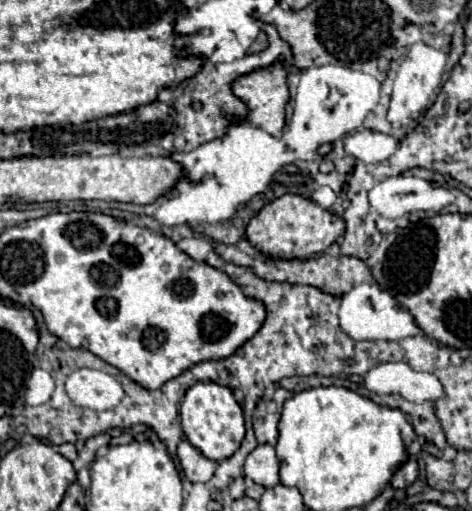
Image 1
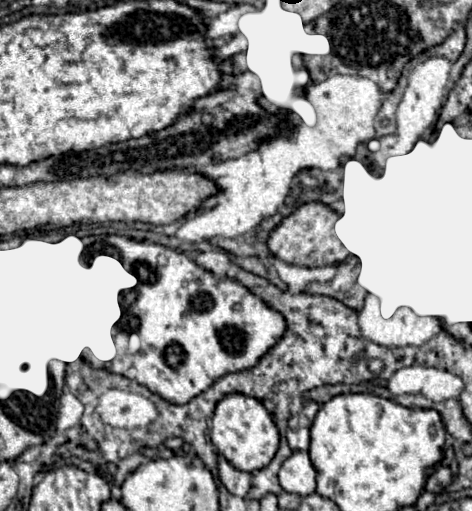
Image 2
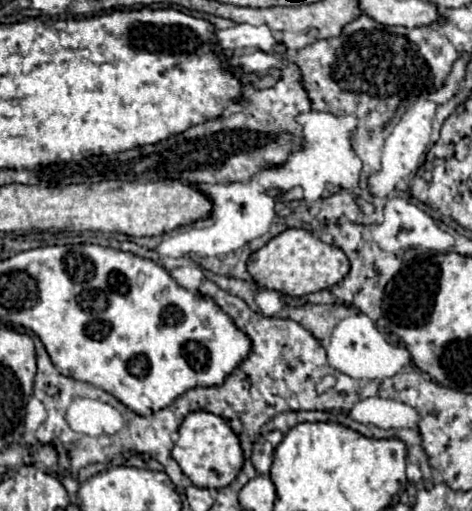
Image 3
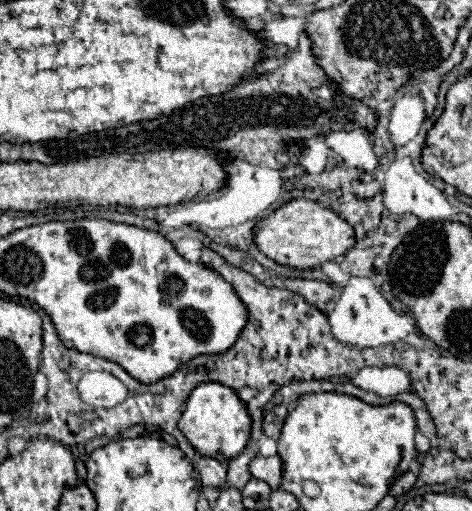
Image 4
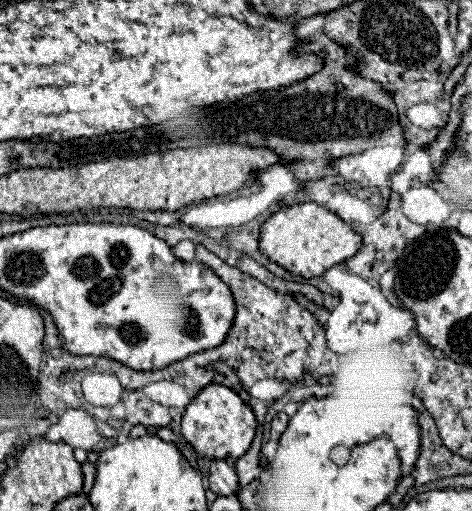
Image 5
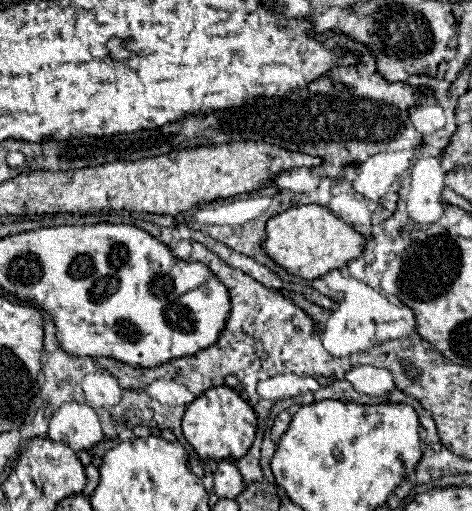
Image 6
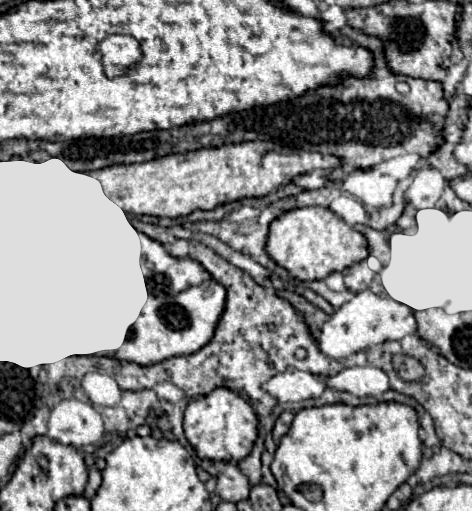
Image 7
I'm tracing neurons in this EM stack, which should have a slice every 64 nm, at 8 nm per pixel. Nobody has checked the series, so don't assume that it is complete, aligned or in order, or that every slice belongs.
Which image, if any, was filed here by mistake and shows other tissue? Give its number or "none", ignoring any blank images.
none

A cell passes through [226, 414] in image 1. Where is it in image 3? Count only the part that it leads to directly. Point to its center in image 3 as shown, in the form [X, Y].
[208, 452]

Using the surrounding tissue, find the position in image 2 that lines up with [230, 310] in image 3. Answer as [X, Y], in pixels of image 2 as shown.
[256, 291]

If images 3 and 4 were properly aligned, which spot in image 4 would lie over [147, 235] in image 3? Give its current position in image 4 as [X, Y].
[150, 206]

